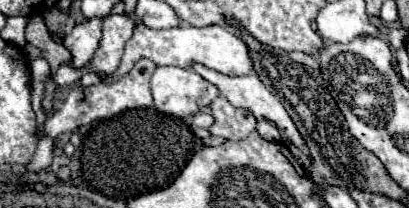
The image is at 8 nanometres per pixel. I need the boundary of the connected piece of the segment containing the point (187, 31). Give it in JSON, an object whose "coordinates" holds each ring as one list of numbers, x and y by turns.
{"coordinates":[[137,23,133,37,127,41,125,45,125,53,121,57,121,63,117,67,117,71,113,73,97,73,101,81,109,83,109,81,117,81,117,77,123,77,125,73,129,73,129,69,133,69,133,65,139,59,151,59,155,65,177,65,183,69,189,69,193,63,201,63,209,69,215,69,219,73,225,75,249,75,253,73,253,65,249,59,249,51,247,45,241,41,241,37,237,37,229,27,225,25,207,25,207,27,171,27,171,29,149,29,141,23]]}

